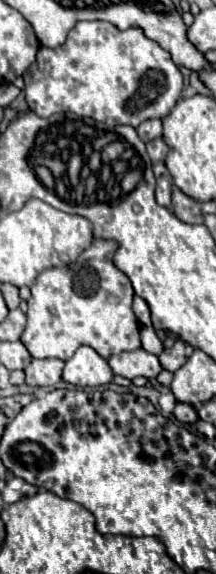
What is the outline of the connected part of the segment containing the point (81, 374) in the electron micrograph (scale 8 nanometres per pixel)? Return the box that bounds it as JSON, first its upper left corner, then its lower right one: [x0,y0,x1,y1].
[62,345,114,387]

